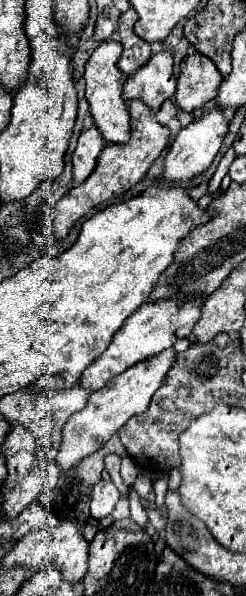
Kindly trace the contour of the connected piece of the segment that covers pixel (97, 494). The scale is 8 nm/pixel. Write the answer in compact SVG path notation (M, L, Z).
M100 481L98 485L94 485L90 495L90 519L100 521L108 517L114 505L118 503L118 499L120 499L120 493L112 481Z

